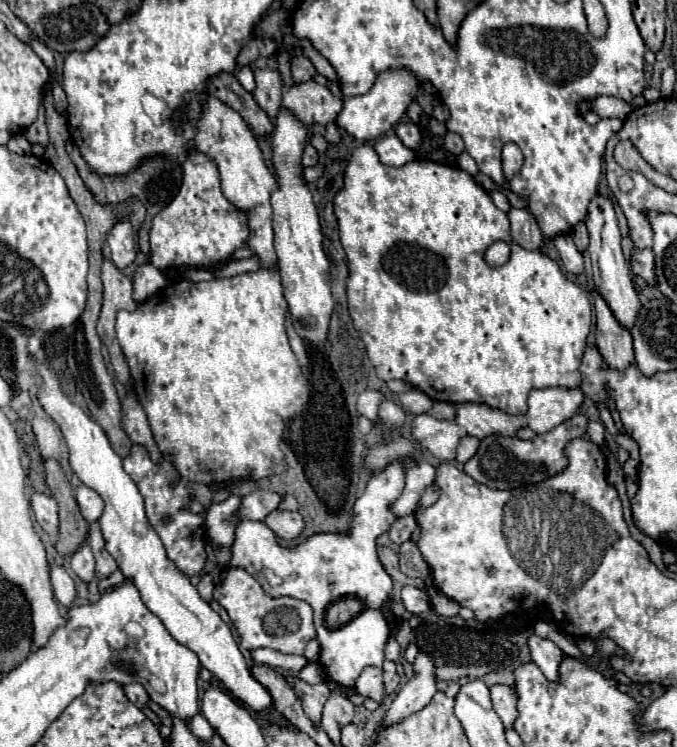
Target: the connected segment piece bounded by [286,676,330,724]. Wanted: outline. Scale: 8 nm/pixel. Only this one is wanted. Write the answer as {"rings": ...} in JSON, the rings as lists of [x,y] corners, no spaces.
{"rings":[[[288,676],[286,680],[288,680],[288,682],[294,686],[294,690],[298,692],[298,696],[300,696],[300,700],[302,700],[302,704],[304,704],[306,716],[308,716],[314,724],[320,724],[322,708],[324,708],[324,704],[326,704],[328,696],[330,696],[330,690],[328,690],[326,682],[316,684],[316,686],[310,686],[310,684],[302,682],[302,680],[296,678],[296,676],[294,676],[294,678]]]}

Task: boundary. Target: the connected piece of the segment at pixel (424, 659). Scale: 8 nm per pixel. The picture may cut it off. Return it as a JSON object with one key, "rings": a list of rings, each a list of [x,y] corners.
{"rings":[[[418,652],[414,660],[414,676],[400,688],[396,698],[388,704],[382,722],[390,726],[404,720],[412,712],[422,710],[432,700],[434,694],[436,694],[434,658],[426,652]]]}

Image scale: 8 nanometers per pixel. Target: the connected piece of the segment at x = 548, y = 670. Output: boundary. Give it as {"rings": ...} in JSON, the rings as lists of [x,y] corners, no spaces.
{"rings":[[[536,634],[530,636],[528,644],[530,644],[530,652],[532,652],[534,664],[544,672],[544,676],[546,676],[548,680],[556,682],[556,680],[560,678],[558,666],[560,666],[560,662],[564,660],[562,650],[560,650],[552,640],[540,638],[540,636],[536,636]]]}

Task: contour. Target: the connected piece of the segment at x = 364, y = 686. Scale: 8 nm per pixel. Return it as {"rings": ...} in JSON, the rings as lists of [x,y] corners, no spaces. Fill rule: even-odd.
{"rings":[[[364,668],[360,678],[356,680],[356,692],[364,698],[372,698],[374,702],[382,704],[382,700],[386,698],[386,690],[384,690],[384,682],[382,682],[382,668]]]}

